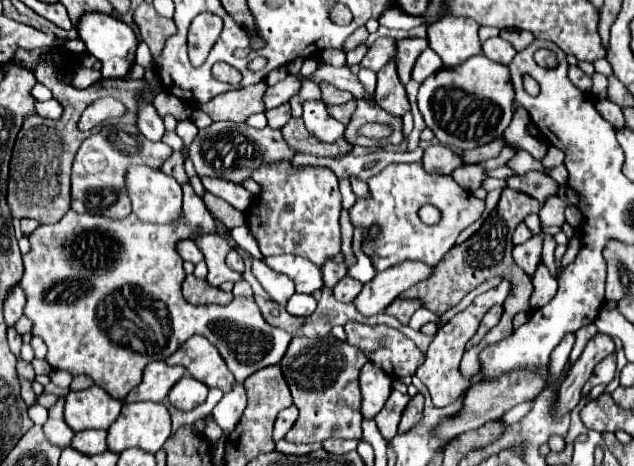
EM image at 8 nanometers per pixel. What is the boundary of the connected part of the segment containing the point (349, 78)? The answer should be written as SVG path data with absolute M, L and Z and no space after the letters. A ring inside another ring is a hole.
M322 64L322 66L318 66L318 70L316 70L310 78L304 78L304 76L298 76L298 78L300 78L300 82L310 80L310 82L316 82L316 84L320 84L320 82L326 80L326 82L334 84L334 86L340 88L340 90L352 92L354 98L374 98L374 96L368 96L368 94L364 92L364 88L362 88L362 84L358 82L358 78L356 78L346 66L334 68L334 66Z

